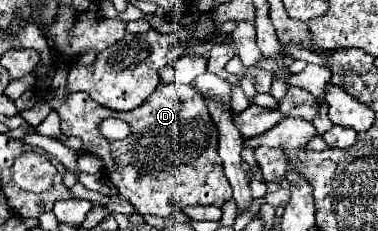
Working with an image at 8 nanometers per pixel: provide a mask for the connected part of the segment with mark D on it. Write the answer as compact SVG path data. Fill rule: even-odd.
M56 68L46 101L61 116L61 132L83 140L83 150L103 160L105 176L119 188L139 214L169 214L169 200L181 200L185 206L223 206L231 200L229 180L221 170L217 154L217 128L203 104L201 94L193 86L165 84L159 86L143 106L129 112L113 112L93 102L85 92L67 93L68 68ZM119 118L131 126L131 136L125 140L107 140L99 134L99 122Z

